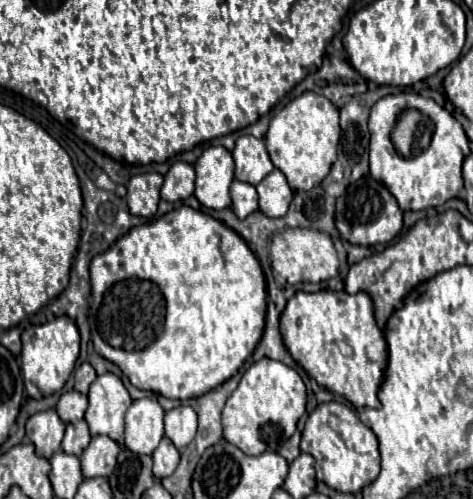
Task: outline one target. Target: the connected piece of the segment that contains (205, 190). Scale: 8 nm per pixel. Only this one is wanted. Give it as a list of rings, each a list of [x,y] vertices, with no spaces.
[[[207,147],[195,163],[195,197],[207,209],[231,205],[229,187],[233,183],[233,157],[225,147]]]

